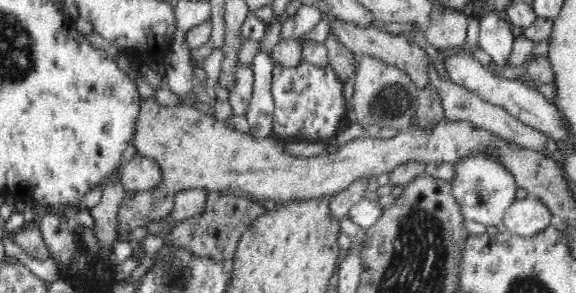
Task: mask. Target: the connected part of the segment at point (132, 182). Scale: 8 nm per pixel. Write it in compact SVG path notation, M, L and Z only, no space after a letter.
M135 156L121 173L120 182L126 191L151 191L161 183L161 168L149 156Z

